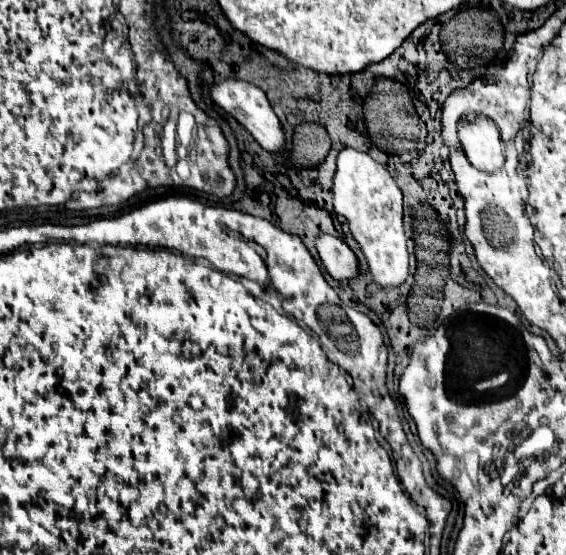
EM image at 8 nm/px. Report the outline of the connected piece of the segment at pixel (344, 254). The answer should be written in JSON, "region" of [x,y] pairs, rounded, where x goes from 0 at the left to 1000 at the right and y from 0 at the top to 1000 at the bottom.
{"region":[[[565,422],[565,429],[558,432],[558,447],[562,447],[572,483],[590,505],[615,508],[615,505],[633,501],[636,494],[633,465],[604,429]]]}

